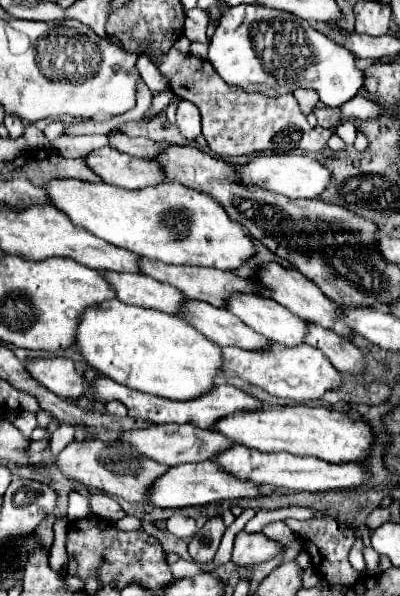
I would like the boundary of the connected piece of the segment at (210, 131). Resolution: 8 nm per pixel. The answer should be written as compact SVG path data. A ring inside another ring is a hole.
M170 48L168 52L158 54L160 62L156 64L160 74L168 80L172 92L184 100L190 100L192 104L198 106L202 114L202 134L210 146L212 152L218 156L250 156L256 152L292 152L292 150L302 150L302 152L318 152L326 146L328 138L332 136L332 130L316 126L312 128L306 120L306 116L300 112L300 106L292 94L280 96L280 98L268 98L262 94L244 94L242 90L236 90L236 86L228 86L216 70L212 70L212 64L208 60L196 58L192 54L182 54L176 48Z

